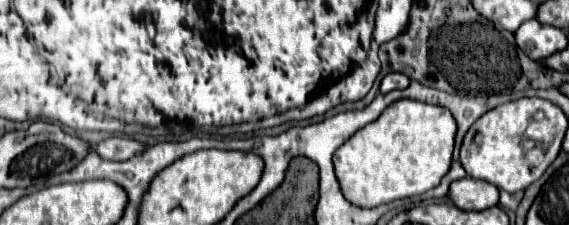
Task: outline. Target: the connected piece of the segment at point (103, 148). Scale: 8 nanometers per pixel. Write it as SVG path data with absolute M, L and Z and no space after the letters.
M112 137L96 145L96 153L108 161L126 161L146 149L144 143L126 137Z

